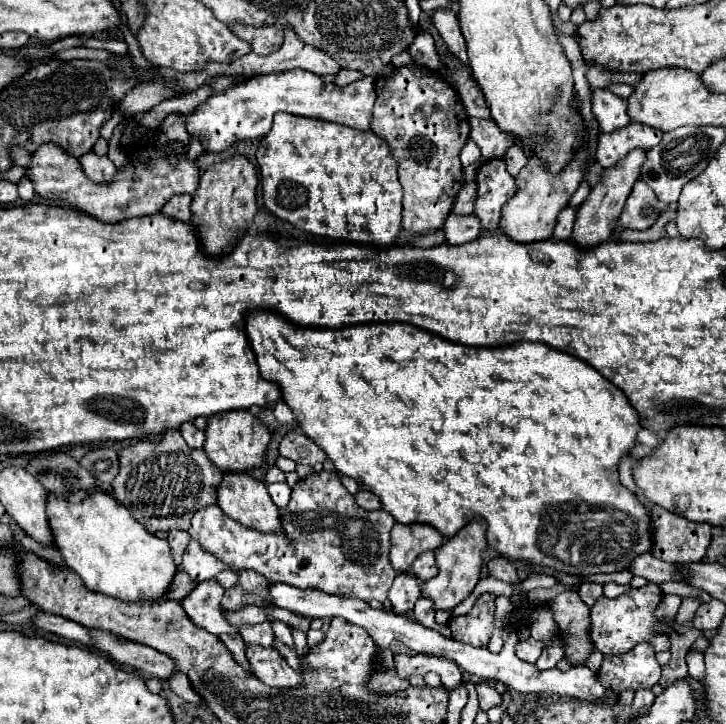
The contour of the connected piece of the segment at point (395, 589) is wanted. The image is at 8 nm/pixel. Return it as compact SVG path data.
M398 574L388 592L388 600L392 602L392 610L396 614L410 612L418 596L420 596L420 582L414 574Z

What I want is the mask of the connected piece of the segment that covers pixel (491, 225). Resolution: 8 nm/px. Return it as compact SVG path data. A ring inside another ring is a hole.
M484 160L476 174L476 186L474 214L480 218L482 232L494 232L502 206L516 194L514 178L508 174L504 160Z

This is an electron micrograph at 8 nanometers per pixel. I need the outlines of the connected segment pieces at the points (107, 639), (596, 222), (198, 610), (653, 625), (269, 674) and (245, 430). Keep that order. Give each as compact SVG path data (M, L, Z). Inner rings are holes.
M90 628L92 646L108 654L120 664L128 664L136 670L142 670L146 674L158 676L160 680L168 680L176 668L174 662L168 656L162 656L160 652L154 652L154 648L146 648L144 644L124 640L112 632L104 632L100 628Z
M634 150L630 152L628 156L624 156L618 164L614 164L612 168L608 168L602 176L602 180L592 188L590 196L586 198L586 202L578 208L576 212L576 222L574 222L574 232L572 232L572 242L578 246L578 248L594 248L594 244L602 244L606 240L610 240L616 224L618 224L618 218L622 214L622 208L624 208L624 202L626 198L630 196L632 192L632 186L634 182L640 178L640 168L644 164L644 158L646 158L646 152L642 150Z
M212 578L212 580L200 582L192 590L192 594L188 594L182 600L182 606L190 616L190 620L194 620L200 628L208 630L214 636L224 632L236 632L224 618L224 610L220 606L222 596L224 596L224 588Z
M646 584L642 588L630 588L626 594L618 598L598 598L592 608L592 632L594 632L594 646L604 656L618 656L628 652L640 642L650 642L656 650L670 650L670 640L666 634L654 634L660 626L654 618L654 608L662 598L662 590L658 584Z
M258 644L246 646L246 658L250 664L252 674L268 686L274 688L290 688L302 682L298 670L290 668L286 660L278 654L276 648L264 648Z
M230 410L214 414L208 418L208 426L204 432L206 432L204 452L218 468L222 468L222 472L248 472L264 462L264 452L270 442L270 432L258 420L258 416L254 416L252 410Z

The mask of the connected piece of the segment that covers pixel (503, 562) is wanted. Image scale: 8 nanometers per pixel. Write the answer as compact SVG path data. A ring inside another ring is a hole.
M504 556L492 558L492 560L488 562L488 574L490 574L492 578L498 578L498 580L504 580L504 582L510 582L510 584L520 582L516 566L514 566L508 558L504 558Z

